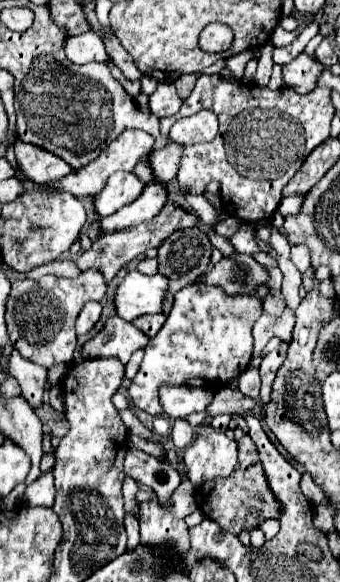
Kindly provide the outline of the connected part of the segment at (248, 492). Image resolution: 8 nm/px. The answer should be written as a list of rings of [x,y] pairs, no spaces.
[[[241,437],[237,441],[239,447],[239,461],[241,461],[241,469],[235,471],[231,477],[225,479],[213,479],[213,481],[205,481],[201,485],[201,491],[197,489],[195,493],[195,501],[199,505],[199,509],[205,513],[205,517],[217,521],[225,531],[239,535],[241,531],[251,531],[257,529],[265,519],[279,519],[283,509],[277,503],[265,471],[261,467],[259,455],[255,453],[255,445],[251,441],[251,437]]]

